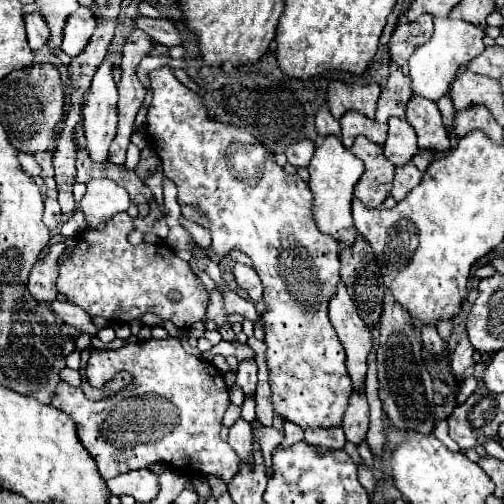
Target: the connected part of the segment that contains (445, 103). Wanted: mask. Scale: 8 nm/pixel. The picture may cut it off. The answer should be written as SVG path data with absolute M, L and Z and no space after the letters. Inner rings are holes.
M448 95L442 97L438 102L437 106L442 114L443 123L446 129L453 129L454 128L454 114L455 109L452 105L451 99Z

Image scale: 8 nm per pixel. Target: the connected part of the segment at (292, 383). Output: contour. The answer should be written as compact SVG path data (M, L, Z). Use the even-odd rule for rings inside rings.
M170 67L150 71L148 79L154 91L148 109L148 133L152 137L152 147L162 159L164 175L178 187L178 203L194 205L206 213L212 233L212 251L218 257L226 257L232 249L238 249L252 259L252 265L262 279L262 327L266 335L266 363L274 413L302 429L340 427L352 395L352 381L344 365L346 355L328 319L328 303L340 283L340 245L332 237L320 233L314 225L312 193L308 183L298 175L288 175L274 161L274 155L244 129L210 121L210 117L206 117L206 109L202 109L202 99L192 89L184 87L172 75Z

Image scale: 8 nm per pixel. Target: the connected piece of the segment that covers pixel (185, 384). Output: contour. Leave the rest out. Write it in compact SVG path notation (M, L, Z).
M174 337L124 345L120 347L120 353L122 363L128 363L128 373L134 377L128 387L102 401L90 401L86 399L80 387L72 387L66 381L60 381L52 403L54 407L68 413L76 421L78 439L96 461L102 479L112 479L116 475L134 469L144 469L152 463L164 463L182 471L188 469L188 473L198 471L202 475L216 475L228 483L238 473L240 461L234 449L230 449L230 445L224 443L218 435L222 429L222 417L230 405L222 373L216 367L212 371L212 365L204 363L202 359L188 355L182 343Z

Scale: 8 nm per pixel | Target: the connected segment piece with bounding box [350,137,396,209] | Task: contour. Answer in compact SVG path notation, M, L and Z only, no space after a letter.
M356 137L350 151L358 159L362 159L366 165L366 169L354 189L354 197L360 199L364 207L376 209L390 195L390 185L392 185L396 167L390 165L390 161L386 161L382 147L374 145L366 137Z

